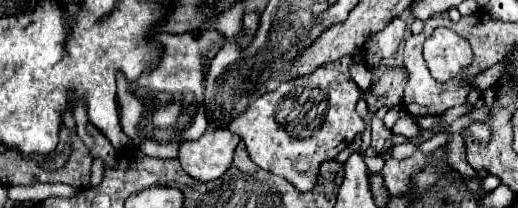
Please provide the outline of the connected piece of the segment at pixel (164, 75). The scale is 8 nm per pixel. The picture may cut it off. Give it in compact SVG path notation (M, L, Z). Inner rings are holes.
M204 30L204 32L184 32L184 34L156 34L158 42L164 44L164 58L162 64L154 72L140 76L134 82L124 80L118 74L118 104L122 112L122 126L126 136L134 140L134 144L146 154L154 158L178 158L180 144L186 140L198 140L206 132L206 114L204 114L204 66L208 60L208 50L214 42L224 42L226 36L218 30Z

